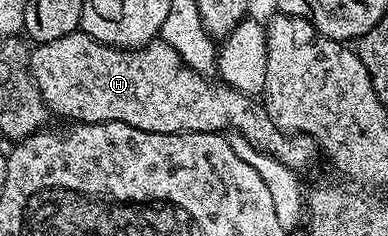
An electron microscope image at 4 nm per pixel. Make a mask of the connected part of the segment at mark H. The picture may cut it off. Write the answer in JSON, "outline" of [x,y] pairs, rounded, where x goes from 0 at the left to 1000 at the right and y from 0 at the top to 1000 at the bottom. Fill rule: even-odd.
{"outline":[[[198,123],[170,157],[93,182],[72,242],[72,292],[82,309],[82,339],[108,394],[126,475],[137,492],[157,487],[160,500],[175,504],[165,513],[322,521],[376,564],[588,564],[601,538],[613,568],[629,572],[634,602],[652,606],[696,669],[714,674],[727,699],[724,712],[765,733],[784,733],[812,682],[814,640],[820,657],[820,610],[804,576],[732,555],[696,496],[688,449],[668,415],[621,381],[616,364],[588,364],[575,343],[557,343],[557,356],[534,352],[539,339],[528,322],[477,275],[469,242],[459,242],[459,225],[448,225],[448,208],[418,174],[394,174],[358,208],[322,208],[255,182],[242,157]]]}

